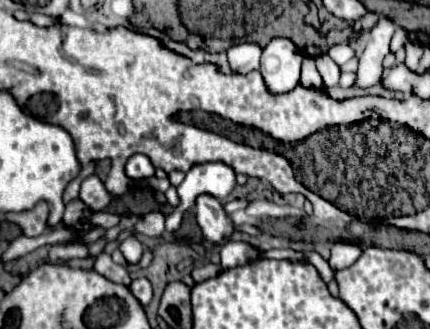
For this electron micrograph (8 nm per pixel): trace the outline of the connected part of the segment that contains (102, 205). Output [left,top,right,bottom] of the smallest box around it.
[80,175,116,211]

